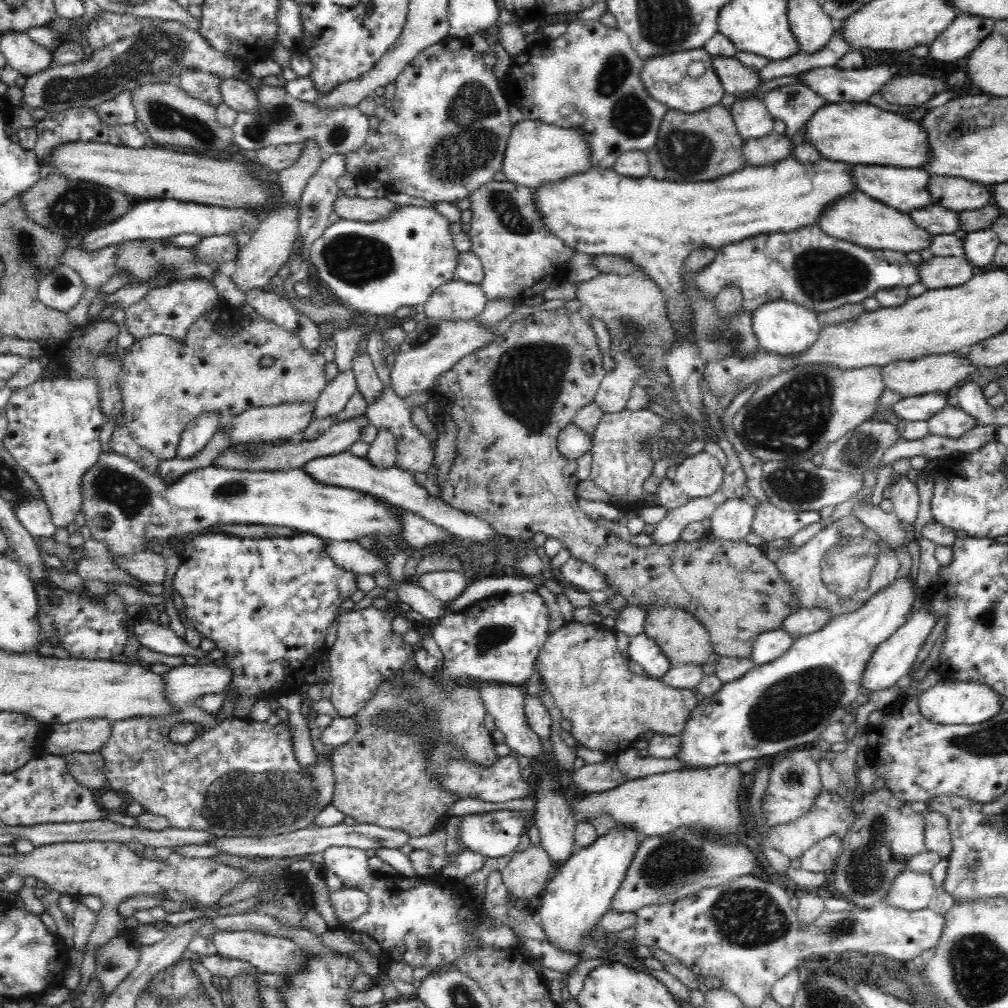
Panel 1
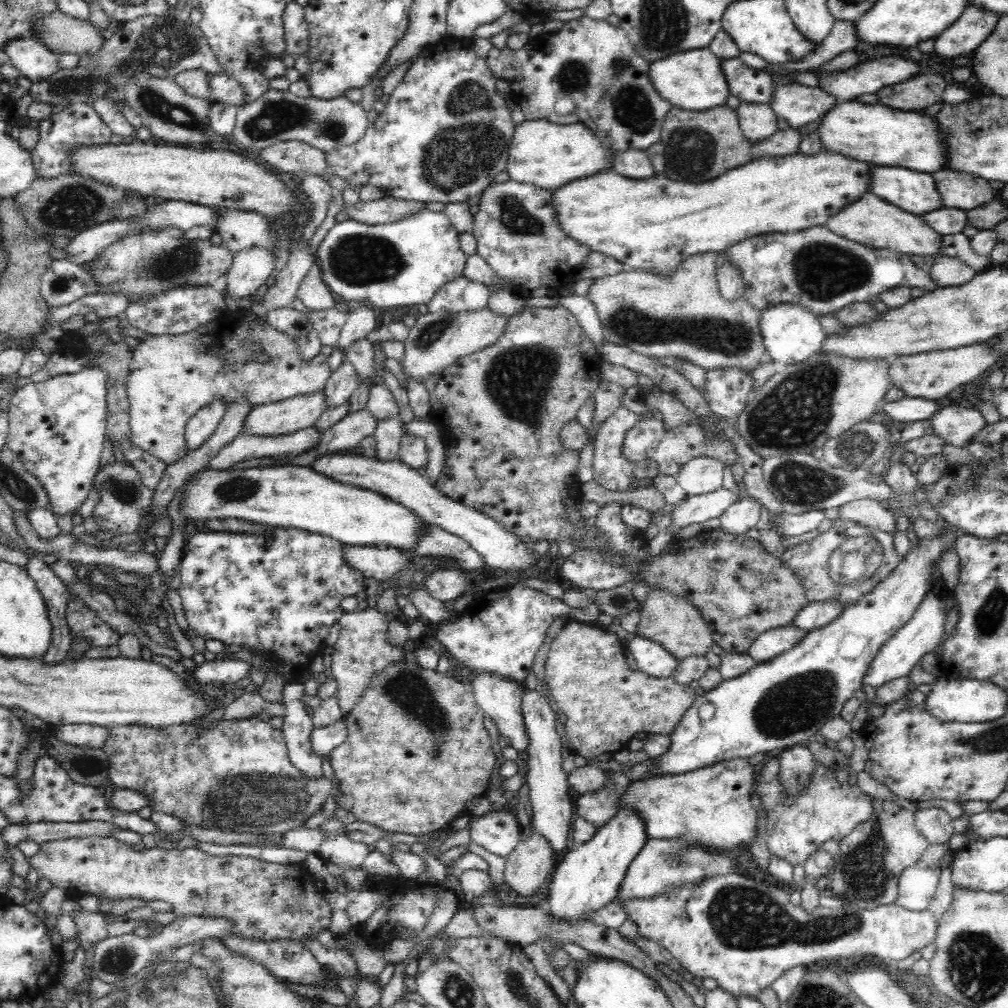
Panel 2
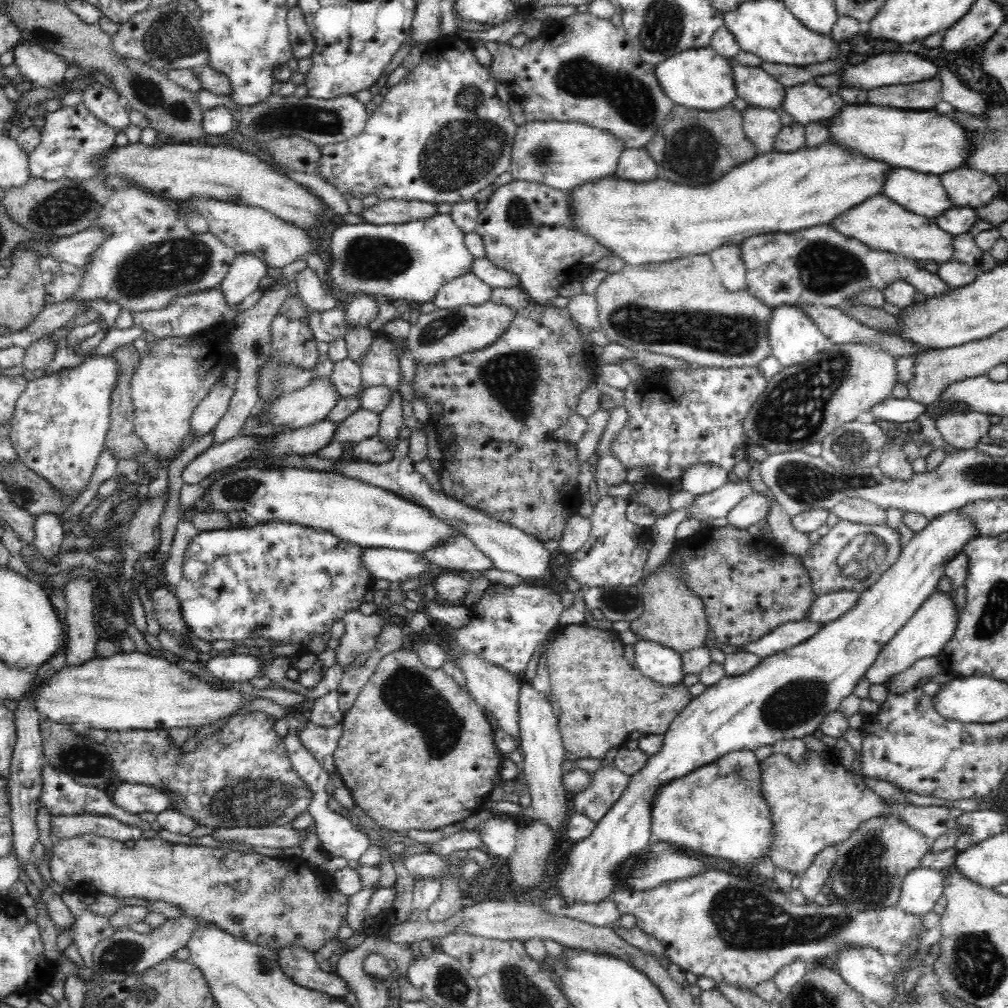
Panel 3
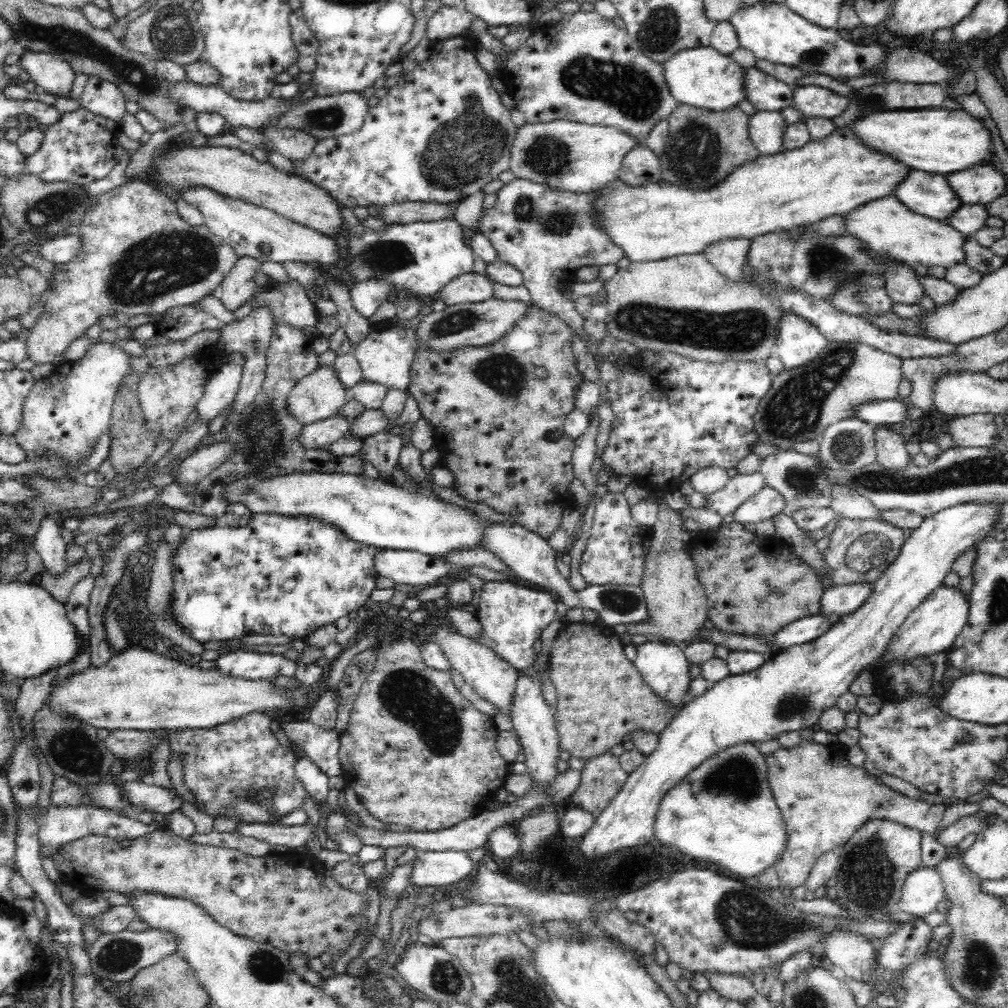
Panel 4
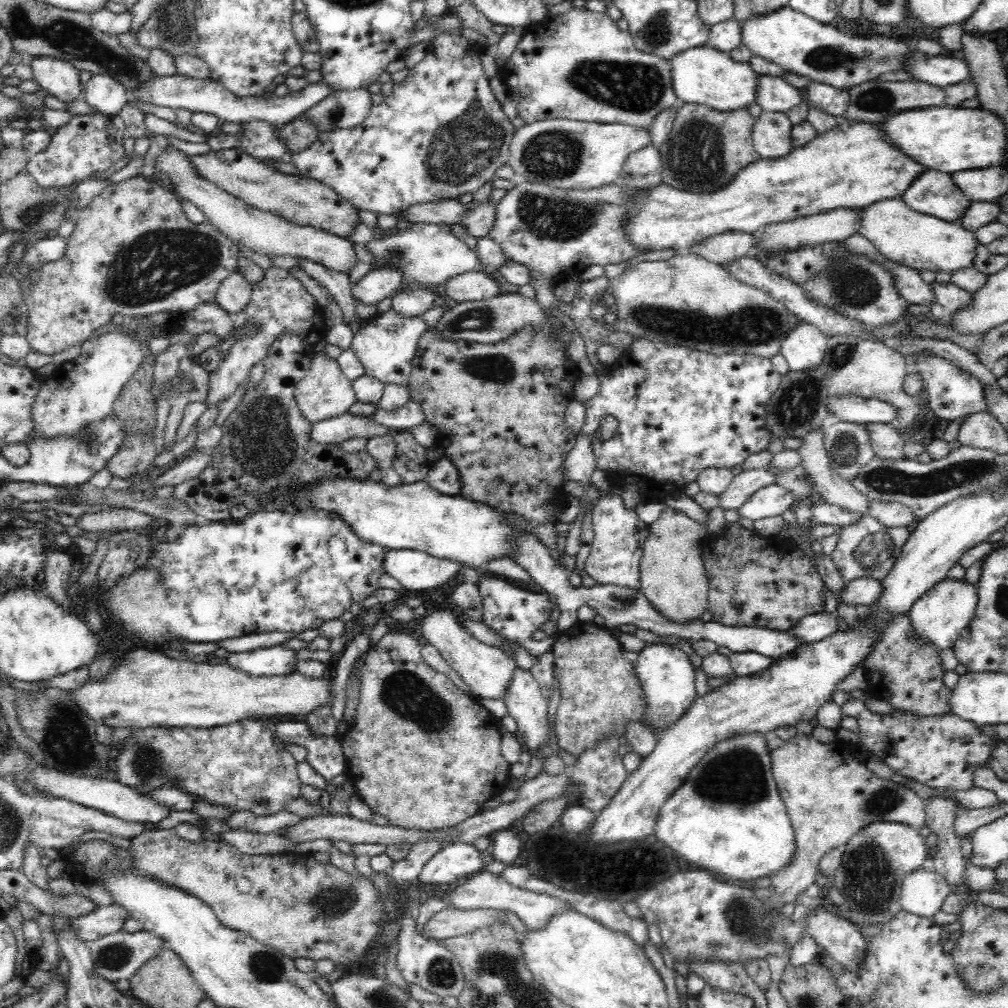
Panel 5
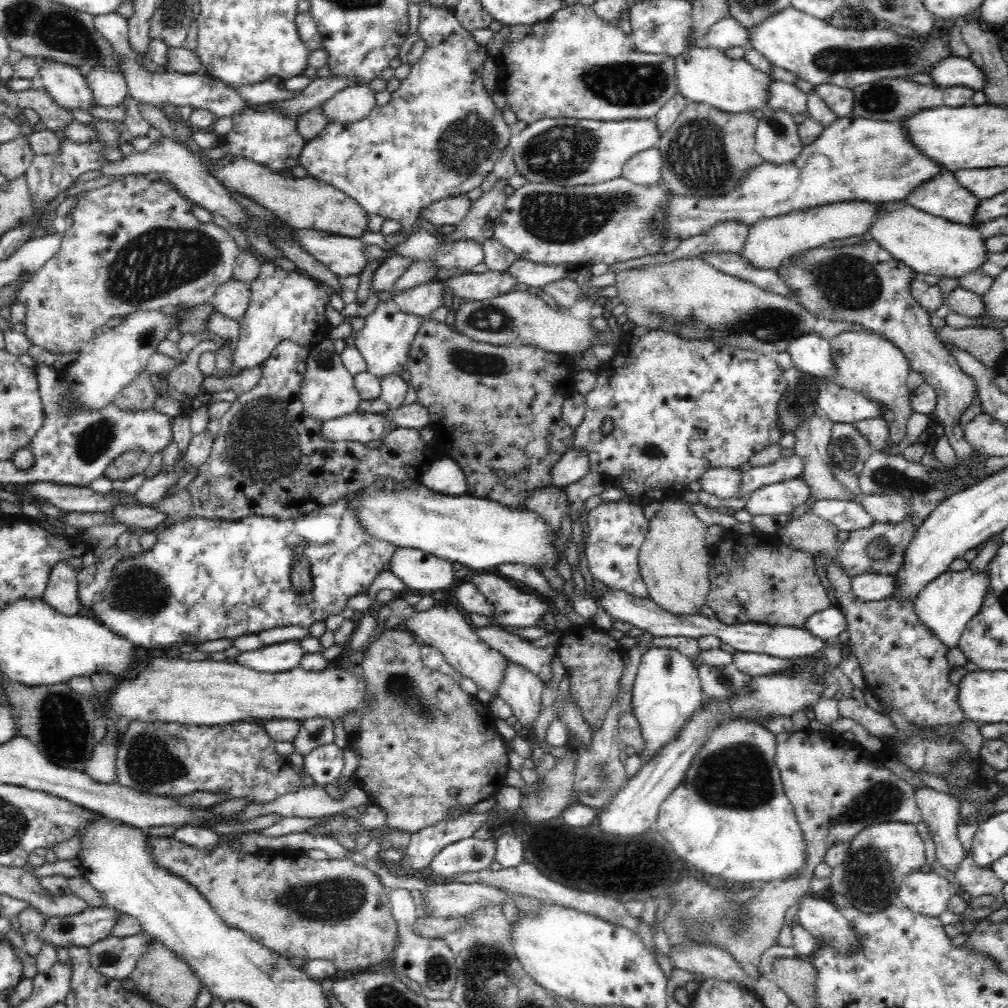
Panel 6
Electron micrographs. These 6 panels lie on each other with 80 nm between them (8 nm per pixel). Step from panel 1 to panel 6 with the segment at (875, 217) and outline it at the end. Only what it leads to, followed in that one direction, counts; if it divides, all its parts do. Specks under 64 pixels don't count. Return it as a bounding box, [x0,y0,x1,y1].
[866,200,987,278]

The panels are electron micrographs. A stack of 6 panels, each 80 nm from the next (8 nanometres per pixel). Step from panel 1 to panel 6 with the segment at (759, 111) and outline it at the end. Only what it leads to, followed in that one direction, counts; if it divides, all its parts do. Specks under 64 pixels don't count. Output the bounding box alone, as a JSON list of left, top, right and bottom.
[754,109,803,164]

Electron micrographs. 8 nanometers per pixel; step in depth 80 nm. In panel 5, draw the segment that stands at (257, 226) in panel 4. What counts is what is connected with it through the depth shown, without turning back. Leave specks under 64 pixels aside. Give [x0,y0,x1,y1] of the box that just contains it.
[155,145,356,273]

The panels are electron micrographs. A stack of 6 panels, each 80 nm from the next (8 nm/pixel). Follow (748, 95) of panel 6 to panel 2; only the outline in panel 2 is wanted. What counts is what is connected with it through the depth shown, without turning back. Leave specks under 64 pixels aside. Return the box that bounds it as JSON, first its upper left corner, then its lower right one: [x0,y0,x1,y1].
[648,48,728,111]

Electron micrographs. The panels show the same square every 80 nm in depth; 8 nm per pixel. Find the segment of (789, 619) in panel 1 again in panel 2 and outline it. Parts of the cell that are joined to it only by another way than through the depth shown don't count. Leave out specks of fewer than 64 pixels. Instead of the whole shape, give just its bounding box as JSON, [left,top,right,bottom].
[790,597,844,632]

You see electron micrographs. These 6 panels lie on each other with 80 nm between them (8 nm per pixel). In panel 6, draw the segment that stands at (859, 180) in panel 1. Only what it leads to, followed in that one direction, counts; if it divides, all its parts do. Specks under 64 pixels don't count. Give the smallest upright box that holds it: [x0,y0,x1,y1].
[905,170,979,225]

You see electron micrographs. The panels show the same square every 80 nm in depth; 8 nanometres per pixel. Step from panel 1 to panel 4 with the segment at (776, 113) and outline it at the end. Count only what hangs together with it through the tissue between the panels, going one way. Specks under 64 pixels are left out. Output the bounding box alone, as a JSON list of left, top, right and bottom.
[792,85,849,121]

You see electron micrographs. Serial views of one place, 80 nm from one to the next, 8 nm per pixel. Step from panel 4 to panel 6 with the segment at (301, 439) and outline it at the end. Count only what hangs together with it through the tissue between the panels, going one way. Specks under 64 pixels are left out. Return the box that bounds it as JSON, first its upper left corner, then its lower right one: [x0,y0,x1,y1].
[320,411,389,444]

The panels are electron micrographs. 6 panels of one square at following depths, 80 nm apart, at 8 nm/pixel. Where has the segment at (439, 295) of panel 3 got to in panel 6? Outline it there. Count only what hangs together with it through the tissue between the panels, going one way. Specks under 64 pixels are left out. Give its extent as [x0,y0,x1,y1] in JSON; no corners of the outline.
[445,270,517,301]

